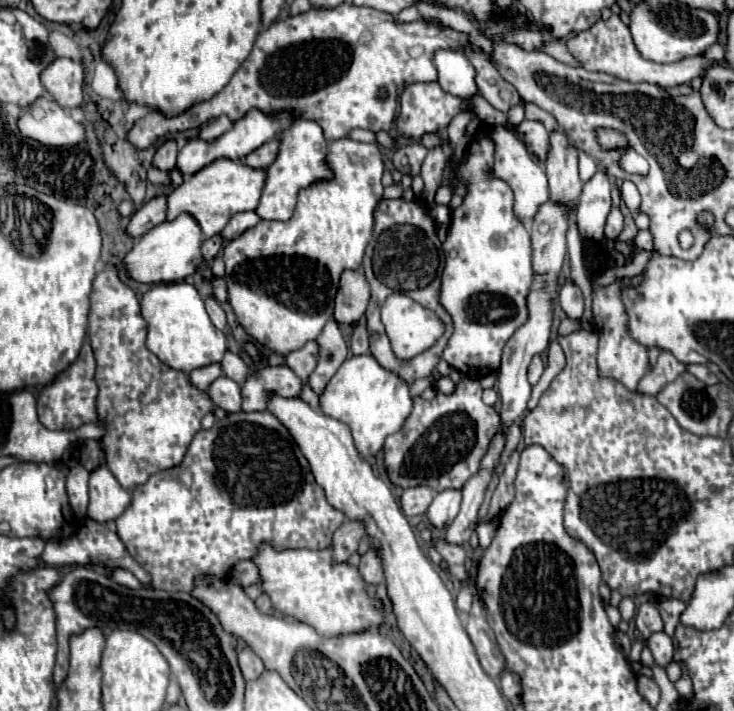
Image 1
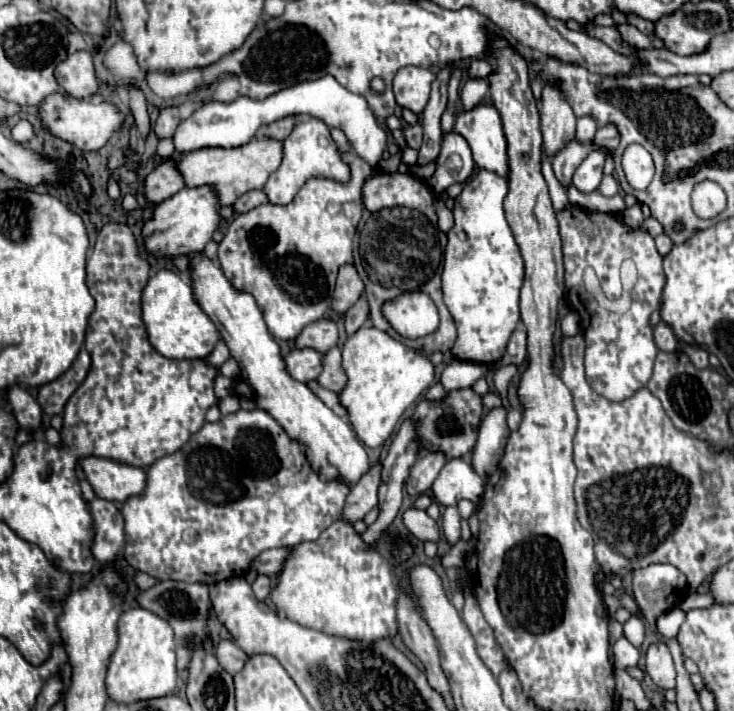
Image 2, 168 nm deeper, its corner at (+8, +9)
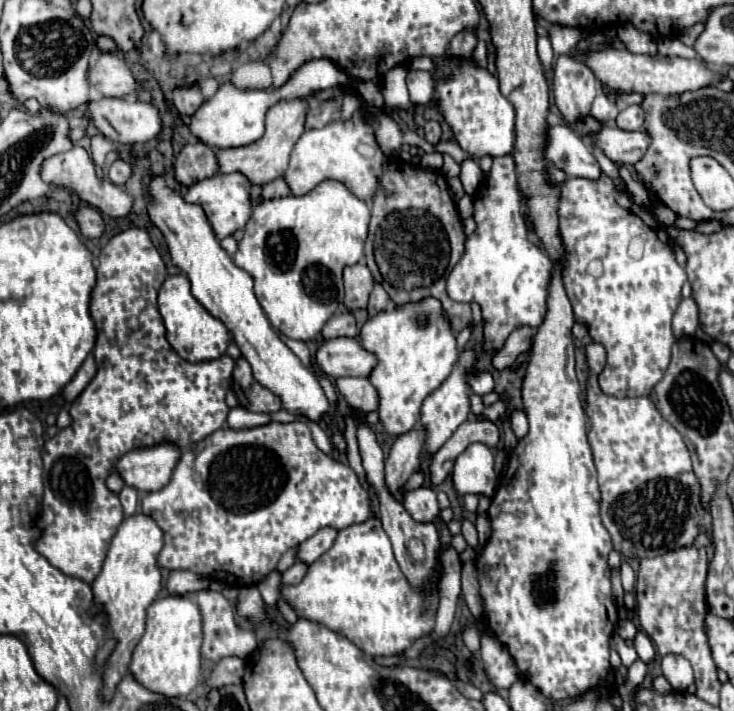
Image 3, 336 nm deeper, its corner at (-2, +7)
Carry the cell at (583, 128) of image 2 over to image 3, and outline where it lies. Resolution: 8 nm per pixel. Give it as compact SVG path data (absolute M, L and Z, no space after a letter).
M602 92L594 98L594 104L592 104L592 112L590 112L590 116L592 118L596 118L598 122L604 122L604 124L610 124L610 122L614 122L614 118L618 116L618 106L616 104L612 104Z

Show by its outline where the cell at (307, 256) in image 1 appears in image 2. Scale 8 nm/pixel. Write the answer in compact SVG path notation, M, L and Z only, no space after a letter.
M332 128L330 132L334 142L344 152L344 158L352 170L350 182L340 184L334 180L312 178L300 188L300 192L290 204L284 204L284 206L260 204L250 212L238 214L228 226L224 240L220 242L220 248L218 248L218 260L224 274L232 280L236 288L248 290L256 298L256 304L264 316L264 322L270 334L278 340L294 340L304 326L324 316L324 312L332 302L338 268L342 264L352 262L352 240L356 236L356 226L362 216L362 186L368 174L374 172L374 168L364 160L360 160L360 156L356 156L350 150L348 138L340 128Z

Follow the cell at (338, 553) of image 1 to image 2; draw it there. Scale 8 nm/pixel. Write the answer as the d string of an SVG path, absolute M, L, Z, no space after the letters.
M376 462L352 486L352 490L346 498L346 506L344 506L344 520L348 520L348 522L362 520L378 504L380 484L382 484L382 462Z

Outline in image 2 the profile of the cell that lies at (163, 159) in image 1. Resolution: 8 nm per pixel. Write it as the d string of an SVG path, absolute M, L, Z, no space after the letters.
M170 106L170 108L162 108L160 110L160 116L156 120L156 126L154 126L154 132L158 138L168 138L174 134L176 126L180 124L180 110L176 106Z

